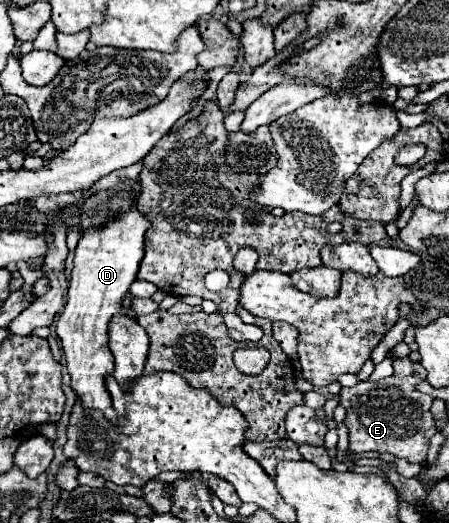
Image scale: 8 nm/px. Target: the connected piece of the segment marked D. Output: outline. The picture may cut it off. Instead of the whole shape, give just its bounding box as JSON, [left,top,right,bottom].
[55,208,149,422]

